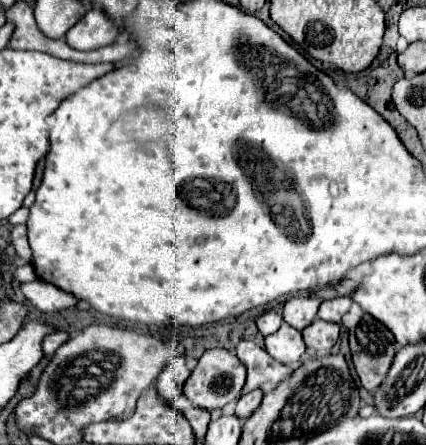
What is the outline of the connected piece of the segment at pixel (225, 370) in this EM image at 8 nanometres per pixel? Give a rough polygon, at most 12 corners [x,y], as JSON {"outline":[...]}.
{"outline":[[209,348],[187,378],[193,406],[215,410],[235,400],[245,364]]}

